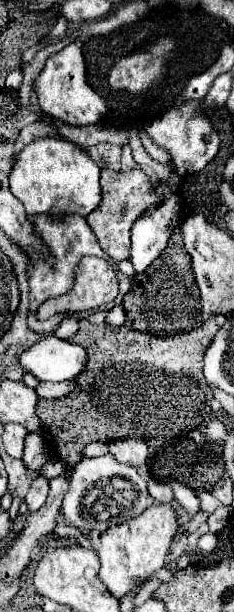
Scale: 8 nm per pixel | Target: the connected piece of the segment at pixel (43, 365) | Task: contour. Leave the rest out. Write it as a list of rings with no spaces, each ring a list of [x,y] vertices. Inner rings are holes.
[[[55,335],[37,341],[35,345],[31,345],[31,349],[23,351],[17,359],[19,365],[39,381],[73,379],[77,373],[83,371],[87,363],[87,355],[83,347],[57,339]]]

